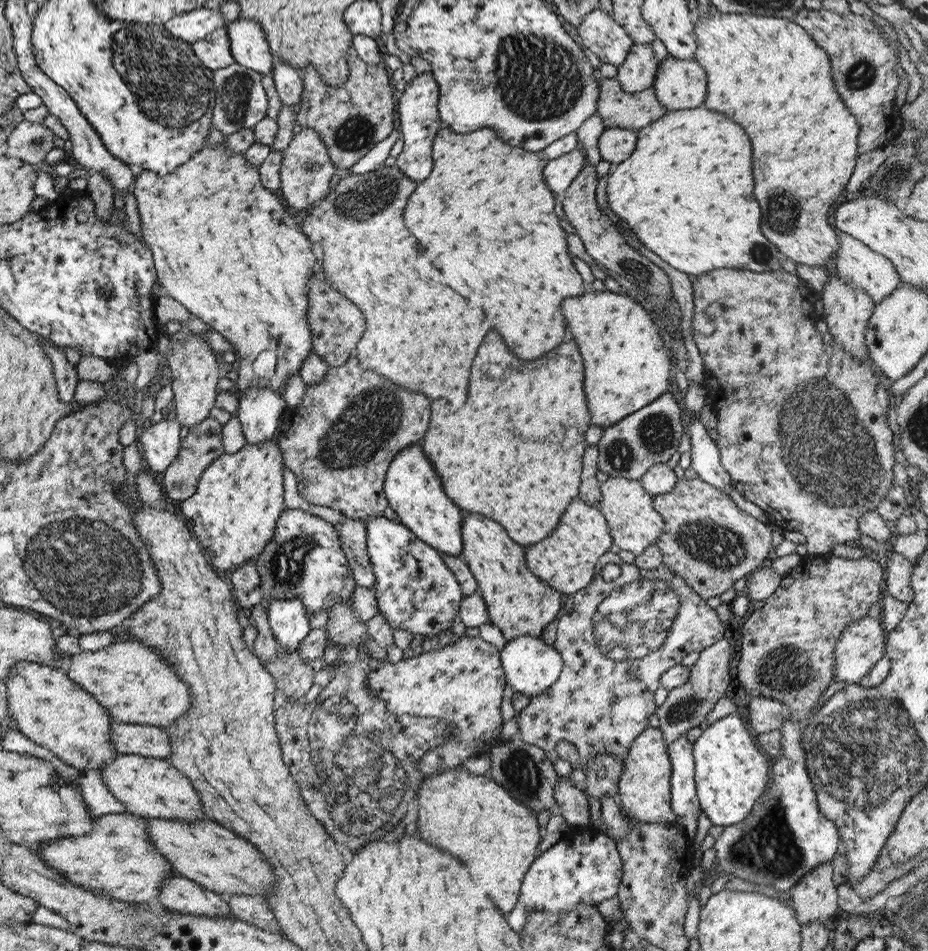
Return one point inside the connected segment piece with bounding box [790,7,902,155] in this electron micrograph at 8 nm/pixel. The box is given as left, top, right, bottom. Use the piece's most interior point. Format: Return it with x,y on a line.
861,64

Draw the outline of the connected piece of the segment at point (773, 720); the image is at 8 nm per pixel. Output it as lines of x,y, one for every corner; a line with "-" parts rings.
753,694
743,710
746,711
746,722
757,733
779,730
781,721
788,716
788,711
781,702
759,694

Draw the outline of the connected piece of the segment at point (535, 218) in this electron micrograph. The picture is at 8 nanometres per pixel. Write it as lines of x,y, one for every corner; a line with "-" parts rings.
442,126
431,145
433,168
429,178
416,183
403,208
403,224
417,238
423,256
439,270
439,280
479,308
491,328
501,336
509,352
519,360
535,360
561,344
565,324
559,304
565,296
581,296
588,290
565,250
563,229
553,210
555,195
542,176
545,160
521,146
509,146
491,130
480,128
456,134

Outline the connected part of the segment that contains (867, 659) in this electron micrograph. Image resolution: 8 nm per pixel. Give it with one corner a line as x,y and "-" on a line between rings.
875,617
847,624
833,649
833,681
857,684
884,654
886,634

